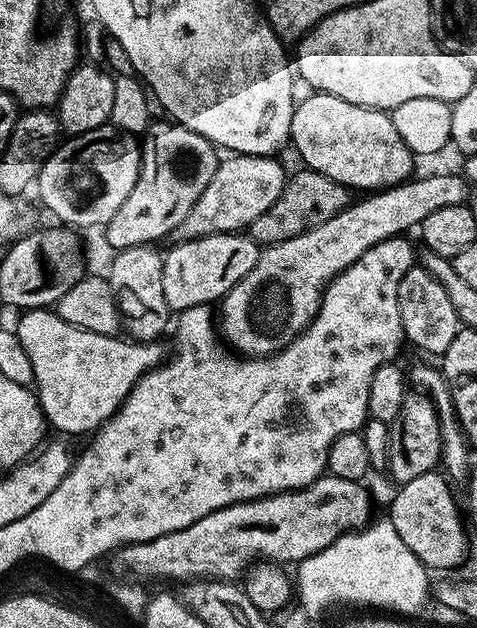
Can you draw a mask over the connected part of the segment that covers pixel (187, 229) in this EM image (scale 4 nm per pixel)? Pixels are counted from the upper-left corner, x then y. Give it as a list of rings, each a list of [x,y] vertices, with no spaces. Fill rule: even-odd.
[[[225,156],[221,160],[220,166],[214,171],[214,179],[210,179],[210,183],[206,183],[206,191],[202,191],[202,195],[198,195],[198,203],[194,203],[194,207],[190,207],[190,215],[186,215],[186,219],[182,219],[182,223],[178,223],[176,230],[170,234],[171,240],[173,242],[189,241],[206,235],[238,233],[247,230],[248,226],[252,225],[253,220],[258,219],[258,215],[262,215],[262,211],[267,211],[269,207],[274,207],[278,195],[282,195],[286,172],[284,173],[283,167],[276,160],[275,156]]]

